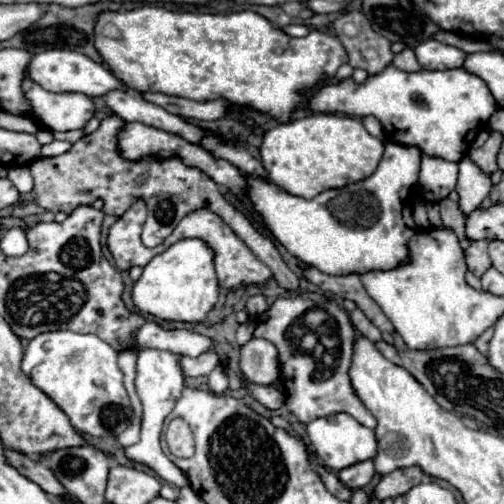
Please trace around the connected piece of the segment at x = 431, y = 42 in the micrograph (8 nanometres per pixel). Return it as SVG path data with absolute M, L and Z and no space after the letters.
M429 38L417 46L415 52L417 60L425 70L451 70L461 68L467 54L455 46L437 42L435 38Z

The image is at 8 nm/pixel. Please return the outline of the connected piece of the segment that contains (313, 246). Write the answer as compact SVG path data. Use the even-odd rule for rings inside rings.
M389 142L375 174L341 190L325 190L313 200L285 192L283 188L247 180L247 196L263 216L273 236L301 262L325 274L363 274L369 270L389 270L407 258L407 240L417 226L411 216L411 190L417 184L421 150Z

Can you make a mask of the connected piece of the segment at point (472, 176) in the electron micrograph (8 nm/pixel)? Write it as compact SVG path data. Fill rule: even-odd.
M467 156L459 162L459 180L457 180L457 194L459 194L459 210L463 216L479 208L479 204L487 198L491 190L491 178L485 176L477 164L473 164Z

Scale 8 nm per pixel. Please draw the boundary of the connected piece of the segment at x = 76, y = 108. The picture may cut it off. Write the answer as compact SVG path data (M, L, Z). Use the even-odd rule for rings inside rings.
M25 70L23 78L23 96L31 106L33 120L51 132L67 132L83 128L95 112L95 106L89 96L75 94L75 92L47 92L45 88L39 88Z

